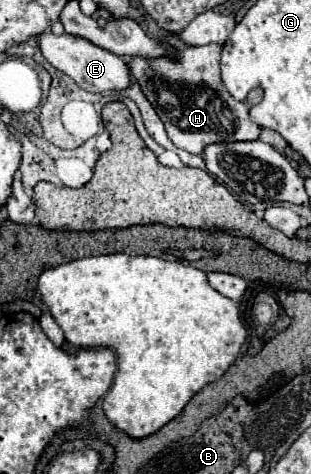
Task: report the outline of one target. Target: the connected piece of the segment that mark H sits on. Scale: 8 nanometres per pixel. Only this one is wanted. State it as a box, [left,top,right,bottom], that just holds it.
[129,43,261,155]

